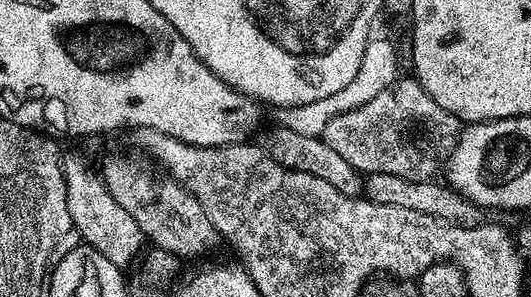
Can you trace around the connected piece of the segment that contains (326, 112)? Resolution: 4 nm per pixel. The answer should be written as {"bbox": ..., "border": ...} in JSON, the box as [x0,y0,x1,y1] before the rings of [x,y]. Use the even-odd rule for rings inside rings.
{"bbox":[269,36,399,137],"border":[[[378,36],[373,37],[366,43],[359,71],[356,72],[347,87],[340,88],[338,92],[332,92],[330,96],[312,101],[310,104],[273,107],[269,111],[269,121],[273,125],[293,130],[301,136],[321,137],[330,120],[346,111],[362,107],[368,100],[372,100],[373,96],[378,95],[384,87],[390,86],[397,79],[399,72],[398,56],[393,44],[388,40],[378,38]]]}

